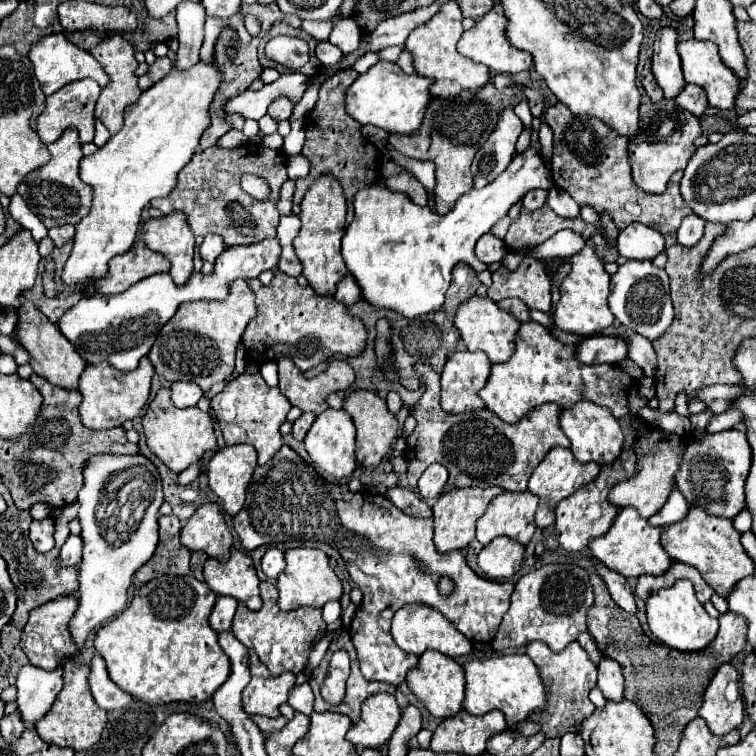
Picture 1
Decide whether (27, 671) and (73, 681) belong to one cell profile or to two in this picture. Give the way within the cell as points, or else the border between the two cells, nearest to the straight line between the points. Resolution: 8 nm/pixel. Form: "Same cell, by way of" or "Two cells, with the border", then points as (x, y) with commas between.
Two cells, with the border (35, 726), (48, 713), (52, 704), (56, 701), (60, 690), (63, 688), (63, 670), (61, 667)

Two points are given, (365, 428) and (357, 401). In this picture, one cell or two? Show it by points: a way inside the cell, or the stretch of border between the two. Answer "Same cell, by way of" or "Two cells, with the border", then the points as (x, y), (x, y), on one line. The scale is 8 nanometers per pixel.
Same cell, by way of (367, 413)

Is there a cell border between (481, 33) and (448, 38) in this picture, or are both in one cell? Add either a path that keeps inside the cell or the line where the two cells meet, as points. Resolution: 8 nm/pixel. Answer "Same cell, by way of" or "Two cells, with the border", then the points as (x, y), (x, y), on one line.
Two cells, with the border (465, 32), (458, 42), (458, 52), (474, 62), (485, 64), (492, 71), (492, 74)

